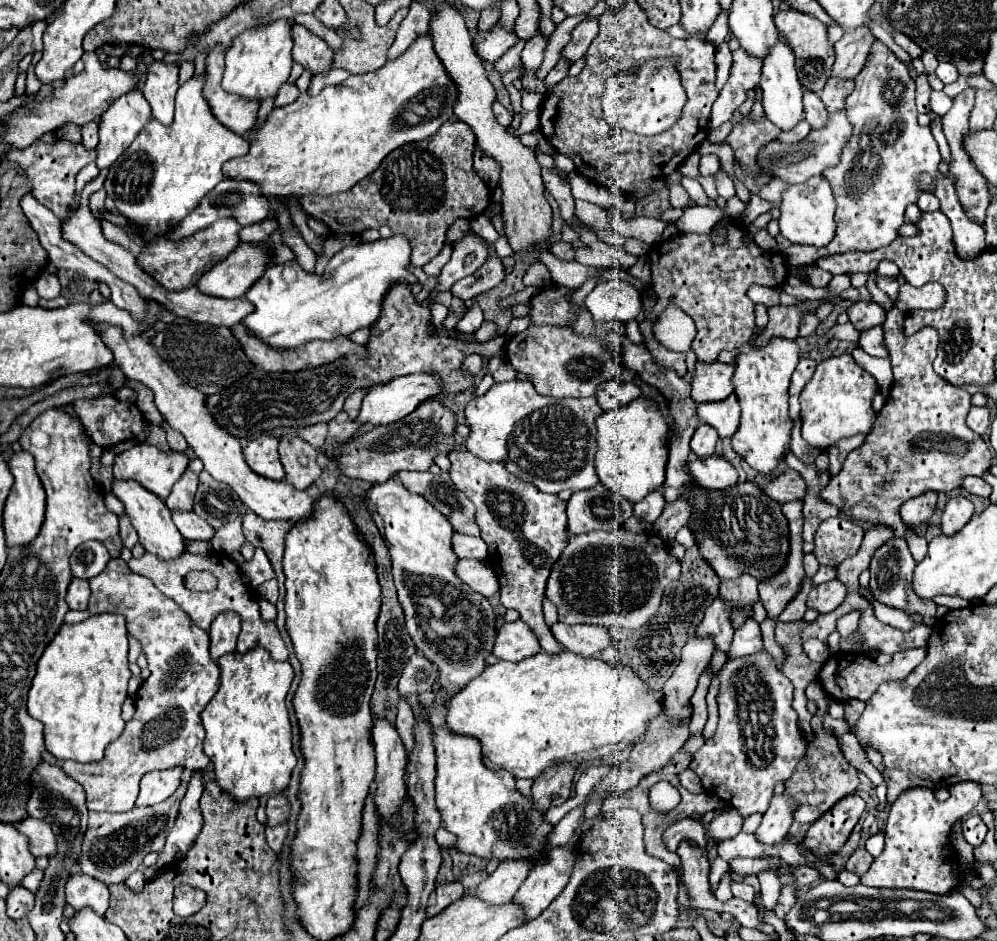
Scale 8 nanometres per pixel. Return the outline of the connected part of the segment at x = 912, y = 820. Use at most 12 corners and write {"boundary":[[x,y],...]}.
{"boundary":[[925,787],[891,805],[885,849],[861,883],[947,895],[963,881],[951,829],[963,817],[951,787]]}

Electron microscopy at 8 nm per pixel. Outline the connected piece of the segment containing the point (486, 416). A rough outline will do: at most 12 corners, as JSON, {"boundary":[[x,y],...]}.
{"boundary":[[495,383],[465,447],[545,493],[599,481],[595,397]]}

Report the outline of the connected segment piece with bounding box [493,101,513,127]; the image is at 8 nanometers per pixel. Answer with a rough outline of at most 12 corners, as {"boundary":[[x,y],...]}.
{"boundary":[[493,103],[499,125],[509,127],[513,115],[501,105]]}

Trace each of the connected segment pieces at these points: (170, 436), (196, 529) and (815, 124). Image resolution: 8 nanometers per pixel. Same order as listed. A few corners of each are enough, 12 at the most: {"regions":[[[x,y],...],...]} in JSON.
{"regions":[[[165,427],[167,443],[173,451],[185,451],[187,443],[181,433]],[[171,511],[185,539],[211,541],[215,535],[193,511]],[[805,91],[805,121],[811,129],[827,123],[827,111],[817,93]]]}

